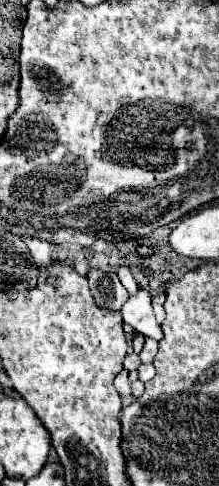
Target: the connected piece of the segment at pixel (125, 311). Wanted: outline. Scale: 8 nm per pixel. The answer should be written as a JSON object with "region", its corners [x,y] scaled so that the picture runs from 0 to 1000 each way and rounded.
{"region":[[[635,597],[626,609],[598,609],[553,634],[553,646],[562,646],[562,663],[607,671],[616,683],[717,700],[735,671],[708,663],[708,646],[689,634],[689,609],[671,597]]]}

